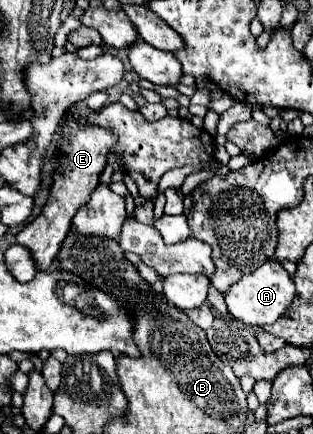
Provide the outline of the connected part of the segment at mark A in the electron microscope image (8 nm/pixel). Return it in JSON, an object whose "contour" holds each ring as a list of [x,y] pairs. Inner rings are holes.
{"contour":[[[267,260],[267,264],[259,266],[255,272],[243,276],[225,292],[225,302],[229,312],[251,326],[267,326],[273,324],[295,298],[295,284],[285,268],[277,260]]]}

